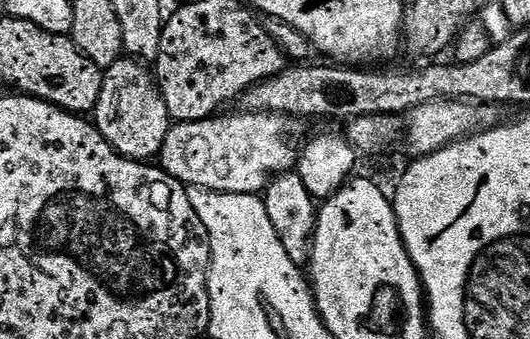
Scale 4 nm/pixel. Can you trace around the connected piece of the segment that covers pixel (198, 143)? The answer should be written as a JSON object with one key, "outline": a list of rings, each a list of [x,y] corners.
{"outline":[[[237,111],[228,117],[223,115],[215,115],[213,117],[205,117],[203,121],[180,121],[171,124],[168,135],[162,144],[162,152],[160,154],[160,167],[168,175],[172,175],[183,185],[191,189],[207,189],[208,191],[216,191],[217,193],[253,193],[255,195],[261,194],[265,190],[268,182],[275,175],[291,172],[297,166],[302,148],[306,145],[308,140],[308,132],[304,126],[303,118],[289,117],[286,113],[247,113],[245,111]]]}

